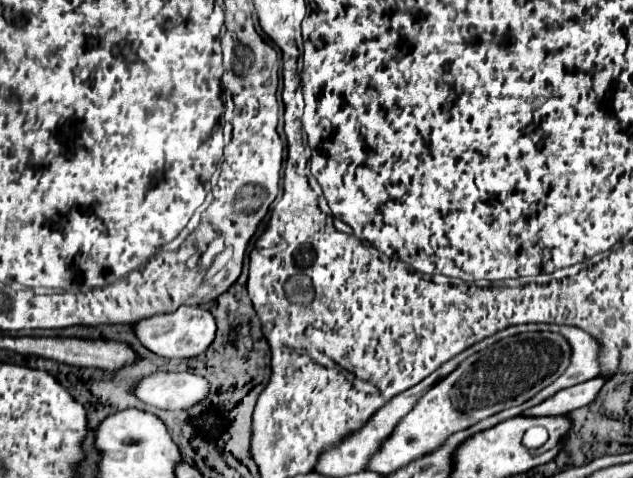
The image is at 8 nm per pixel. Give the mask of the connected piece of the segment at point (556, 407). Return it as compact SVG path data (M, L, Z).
M593 378L589 382L581 382L579 386L571 386L567 390L559 390L553 398L547 398L545 402L525 410L527 416L557 416L557 414L567 414L567 412L573 412L577 408L583 408L583 406L589 406L599 390L605 386L607 378Z

